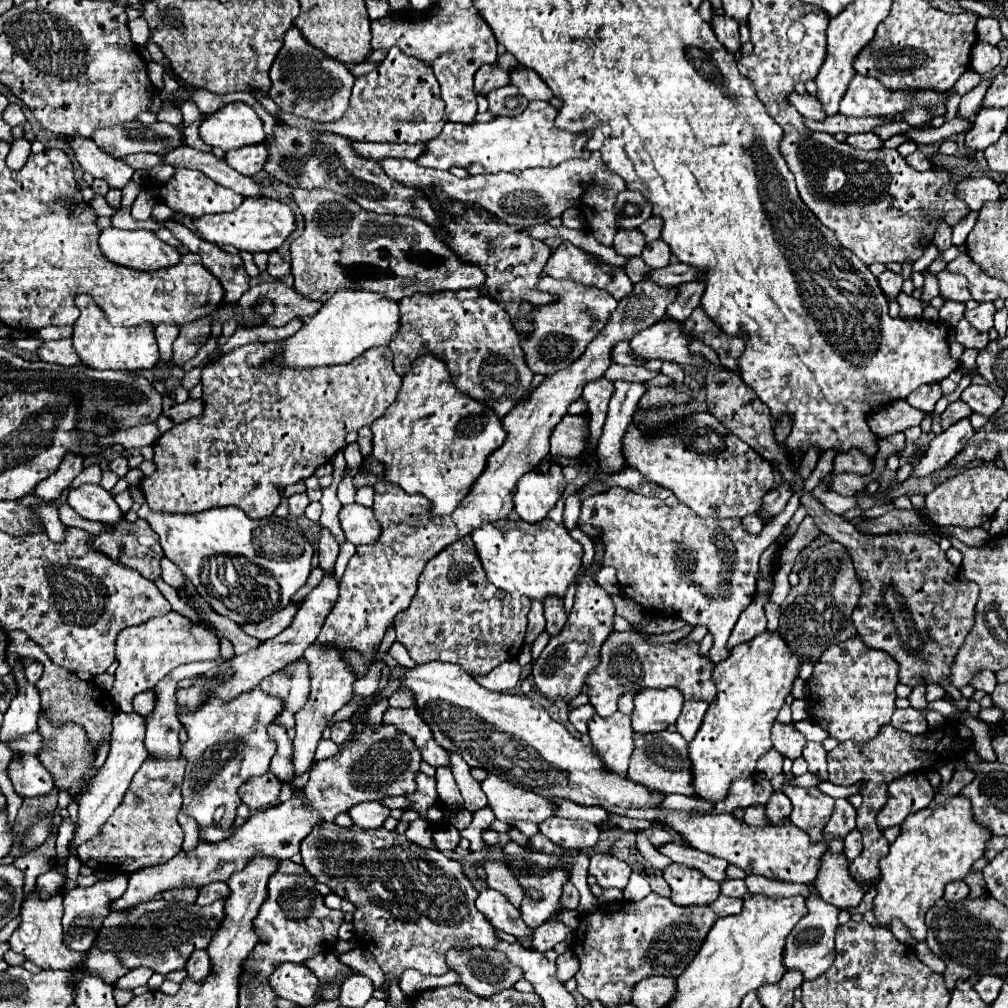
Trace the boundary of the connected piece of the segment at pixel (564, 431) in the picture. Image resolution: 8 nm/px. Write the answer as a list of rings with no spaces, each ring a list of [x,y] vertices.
[[[564,415],[550,437],[552,455],[576,459],[586,449],[588,437],[588,415]]]

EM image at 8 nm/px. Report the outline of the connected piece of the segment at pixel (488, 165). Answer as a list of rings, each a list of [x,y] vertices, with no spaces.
[[[530,101],[524,113],[516,117],[496,117],[488,123],[446,123],[442,133],[428,141],[428,151],[416,159],[422,167],[434,167],[448,171],[450,167],[468,169],[472,163],[484,167],[486,173],[522,171],[526,167],[556,167],[570,159],[588,159],[584,151],[586,135],[574,135],[554,127],[556,109],[546,101]]]

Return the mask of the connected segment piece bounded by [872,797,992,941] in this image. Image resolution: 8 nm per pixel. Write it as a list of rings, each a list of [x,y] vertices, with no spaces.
[[[954,797],[946,805],[936,805],[930,803],[926,809],[908,815],[908,819],[902,823],[902,831],[898,839],[890,845],[890,853],[880,861],[880,881],[876,883],[876,899],[874,899],[874,917],[880,925],[888,927],[894,919],[904,923],[910,931],[910,935],[916,941],[926,939],[926,925],[924,925],[924,915],[936,903],[936,899],[942,897],[944,885],[950,881],[964,879],[970,873],[970,867],[976,859],[984,855],[986,841],[990,839],[990,831],[980,827],[978,823],[972,821],[972,807],[970,801],[964,797]]]

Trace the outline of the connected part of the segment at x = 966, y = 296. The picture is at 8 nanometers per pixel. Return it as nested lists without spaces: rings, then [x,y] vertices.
[[[944,269],[938,273],[938,285],[940,285],[940,297],[952,301],[970,301],[970,291],[964,275],[956,275]]]

